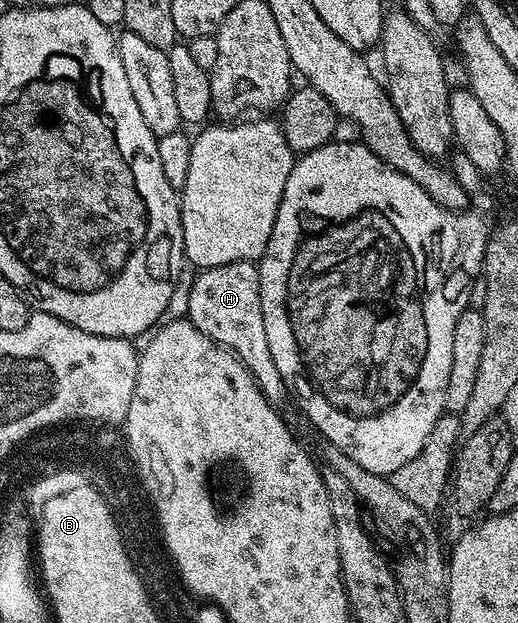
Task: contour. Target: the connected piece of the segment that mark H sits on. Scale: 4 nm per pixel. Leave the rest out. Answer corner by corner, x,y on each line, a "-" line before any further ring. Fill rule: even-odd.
235,261
234,263
199,270
192,278
189,309
186,317
187,320
191,321
194,328
202,331
202,335
206,335
224,349
231,349
235,357
250,371
250,375
263,393
273,395
272,393
282,389
280,372
278,367
274,367
274,355
270,355
270,347
266,343
266,323
260,302
260,271
253,262

